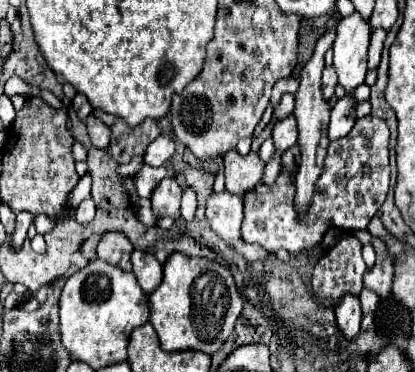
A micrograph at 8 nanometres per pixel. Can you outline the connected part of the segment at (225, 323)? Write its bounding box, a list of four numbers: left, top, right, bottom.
[131,249,243,355]

